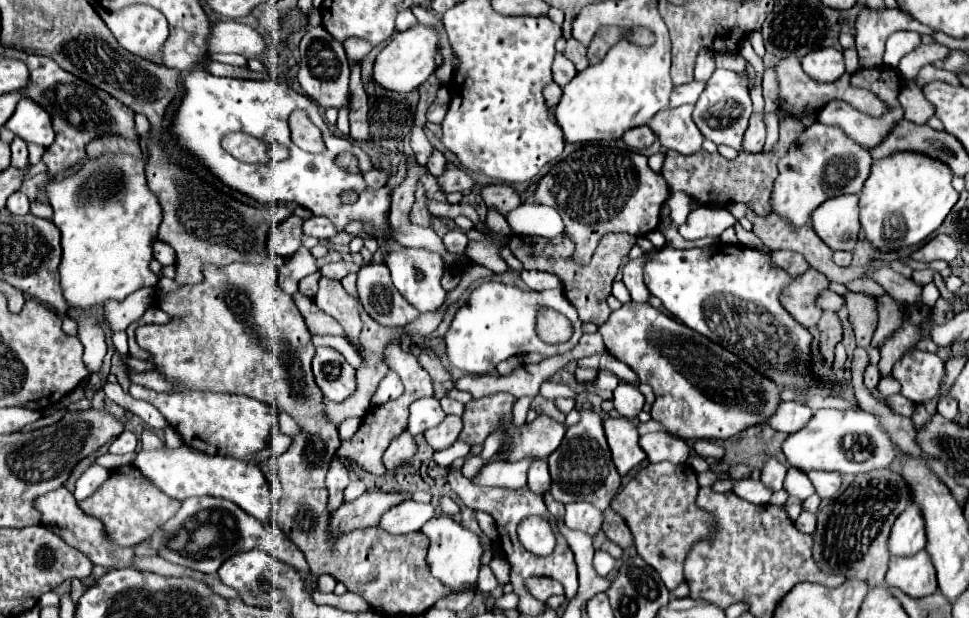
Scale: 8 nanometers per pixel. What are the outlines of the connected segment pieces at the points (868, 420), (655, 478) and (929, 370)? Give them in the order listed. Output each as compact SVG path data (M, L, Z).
M862 408L818 410L804 430L798 430L784 440L782 450L786 460L802 472L826 470L840 474L862 474L876 468L888 468L898 454L890 434L882 428L880 418Z
M648 464L616 494L610 506L628 522L640 558L660 574L670 592L684 582L682 564L690 546L704 538L712 526L712 516L696 506L698 488L696 472L688 464Z
M908 350L892 370L892 376L902 384L902 396L914 404L940 398L944 374L946 368L942 358L922 350Z

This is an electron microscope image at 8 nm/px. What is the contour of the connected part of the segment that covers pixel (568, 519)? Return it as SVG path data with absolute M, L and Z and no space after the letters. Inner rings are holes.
M574 502L566 504L566 514L564 514L564 524L570 530L582 530L590 536L598 534L604 522L604 512L598 510L596 506L588 502Z

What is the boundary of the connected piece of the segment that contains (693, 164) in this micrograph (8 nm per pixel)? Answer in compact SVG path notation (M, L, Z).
M786 118L780 122L780 140L775 144L772 152L747 153L740 152L739 160L726 160L720 154L708 154L704 150L684 156L680 152L668 150L662 176L666 178L672 192L686 192L688 196L696 198L700 204L732 204L744 202L752 208L758 216L768 216L768 198L772 194L772 184L778 176L778 160L788 152L788 146L804 132L804 126L796 118Z

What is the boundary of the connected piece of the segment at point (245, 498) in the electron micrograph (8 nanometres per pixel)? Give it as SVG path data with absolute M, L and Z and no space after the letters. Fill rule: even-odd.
M180 446L180 448L160 448L160 450L142 450L138 452L134 466L164 494L176 500L186 500L190 496L216 496L226 498L234 504L238 504L246 514L254 516L258 522L266 524L270 522L272 506L276 504L270 482L266 480L264 472L258 464L246 464L242 460L232 460L224 456L208 456L192 446Z

